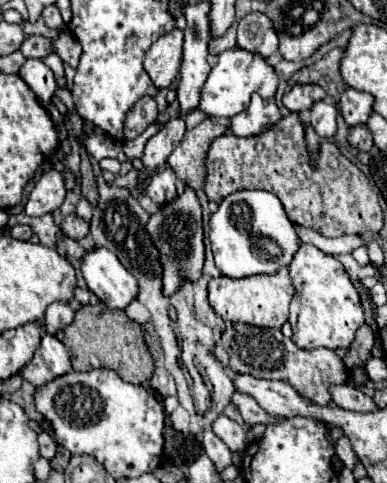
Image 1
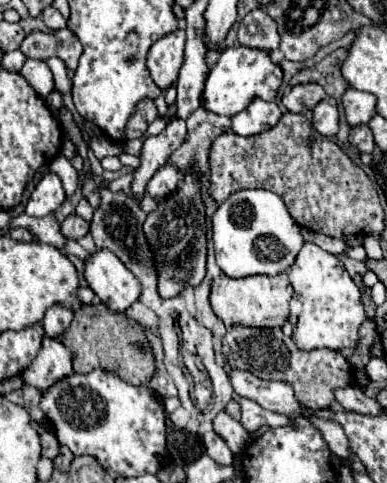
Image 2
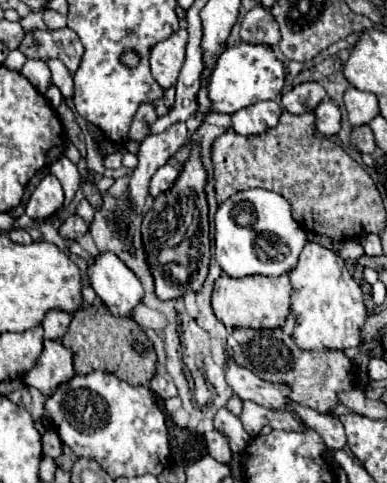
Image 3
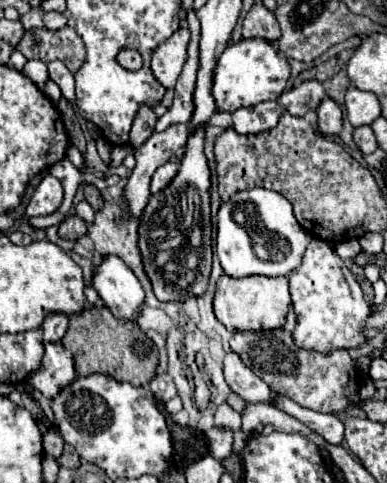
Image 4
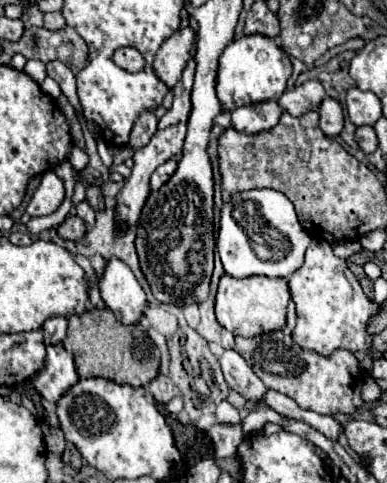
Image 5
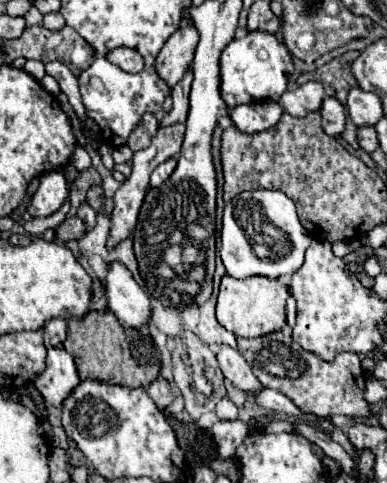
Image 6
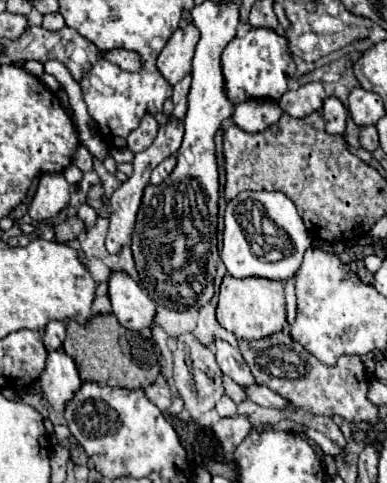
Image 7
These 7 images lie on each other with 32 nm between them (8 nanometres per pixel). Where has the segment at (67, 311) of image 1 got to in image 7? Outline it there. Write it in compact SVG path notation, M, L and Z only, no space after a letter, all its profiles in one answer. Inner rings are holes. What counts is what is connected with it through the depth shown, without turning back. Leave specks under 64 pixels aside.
M54 320L44 330L44 346L48 350L58 350L64 342L64 336L66 336L66 324Z

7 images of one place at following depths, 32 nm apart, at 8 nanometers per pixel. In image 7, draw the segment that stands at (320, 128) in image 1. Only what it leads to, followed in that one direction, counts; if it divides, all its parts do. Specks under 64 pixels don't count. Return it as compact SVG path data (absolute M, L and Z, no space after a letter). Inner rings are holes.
M334 96L326 98L322 114L324 114L324 122L326 122L326 132L328 134L344 134L348 110L344 108L344 104L338 98L334 98Z

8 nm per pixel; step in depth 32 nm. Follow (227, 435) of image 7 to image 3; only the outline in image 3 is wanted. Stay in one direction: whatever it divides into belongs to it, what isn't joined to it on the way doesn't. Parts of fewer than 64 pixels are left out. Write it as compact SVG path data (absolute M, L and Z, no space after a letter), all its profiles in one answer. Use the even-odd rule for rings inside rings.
M210 430L206 434L206 444L208 444L208 452L212 458L216 458L218 462L228 462L232 458L232 452L230 452L230 442L228 438L218 432L218 430Z

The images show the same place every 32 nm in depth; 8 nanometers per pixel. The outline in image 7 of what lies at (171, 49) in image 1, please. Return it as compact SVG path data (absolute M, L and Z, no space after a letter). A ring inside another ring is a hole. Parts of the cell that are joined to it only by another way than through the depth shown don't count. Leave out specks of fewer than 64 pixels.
M188 24L184 30L178 28L164 46L164 50L160 52L158 70L170 84L180 82L186 74L192 72L192 56L198 38L200 38L198 28L194 24Z

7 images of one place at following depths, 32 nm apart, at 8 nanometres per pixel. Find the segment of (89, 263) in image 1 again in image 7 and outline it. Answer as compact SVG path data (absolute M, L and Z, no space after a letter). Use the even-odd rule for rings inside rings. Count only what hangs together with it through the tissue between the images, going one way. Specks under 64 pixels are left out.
M122 270L112 272L108 286L112 312L124 328L140 332L144 328L154 326L156 304L126 272Z

